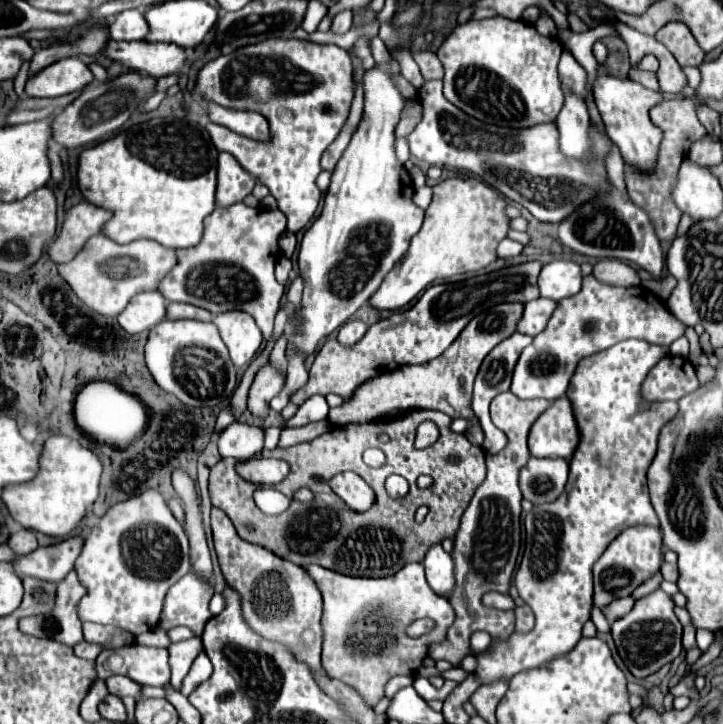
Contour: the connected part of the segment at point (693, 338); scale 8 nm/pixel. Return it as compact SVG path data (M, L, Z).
M685 327L685 337L689 339L689 343L691 343L691 355L689 355L689 359L693 361L693 365L697 365L697 353L701 353L701 349L699 349L699 337L697 337L697 333L693 331L693 327Z

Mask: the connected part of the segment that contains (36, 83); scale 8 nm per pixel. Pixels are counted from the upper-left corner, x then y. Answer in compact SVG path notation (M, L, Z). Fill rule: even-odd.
M67 57L29 77L25 93L29 97L61 97L81 91L81 87L91 81L93 73L89 71L89 67L77 57Z

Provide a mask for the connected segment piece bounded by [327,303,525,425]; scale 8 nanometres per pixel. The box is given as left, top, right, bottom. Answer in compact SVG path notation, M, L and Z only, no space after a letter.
M503 303L495 305L493 309L479 313L471 319L469 327L453 341L449 349L445 349L443 355L437 359L423 363L423 365L405 365L391 373L383 373L375 379L369 379L365 385L357 389L355 399L349 403L343 403L337 409L329 411L329 421L333 425L345 425L345 423L367 423L373 421L385 411L393 409L435 409L451 415L453 419L475 419L471 409L473 399L473 381L481 367L481 361L487 357L487 353L499 345L503 339L513 335L517 331L517 323L523 317L521 303Z

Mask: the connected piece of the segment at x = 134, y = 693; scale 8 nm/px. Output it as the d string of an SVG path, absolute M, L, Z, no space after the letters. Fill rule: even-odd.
M109 677L107 681L107 689L111 695L117 695L117 697L133 697L133 699L139 699L141 697L141 685L135 683L133 679L129 677Z

